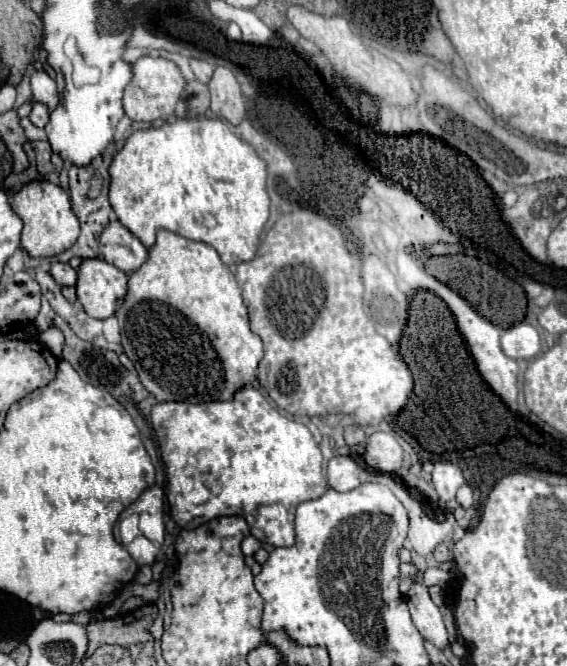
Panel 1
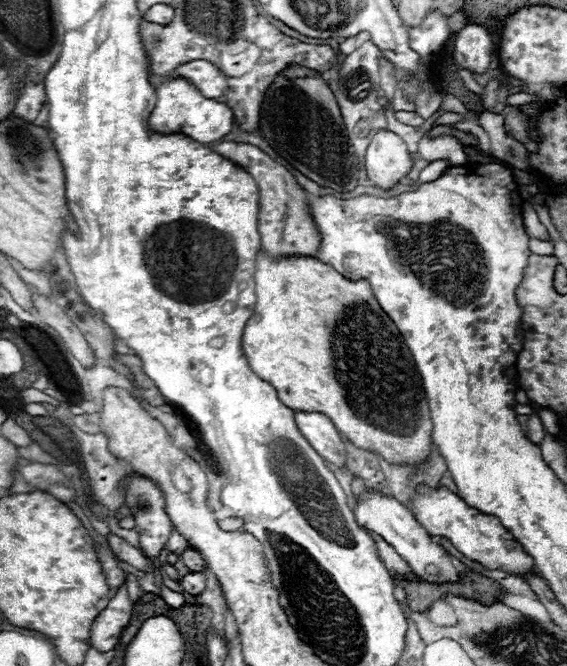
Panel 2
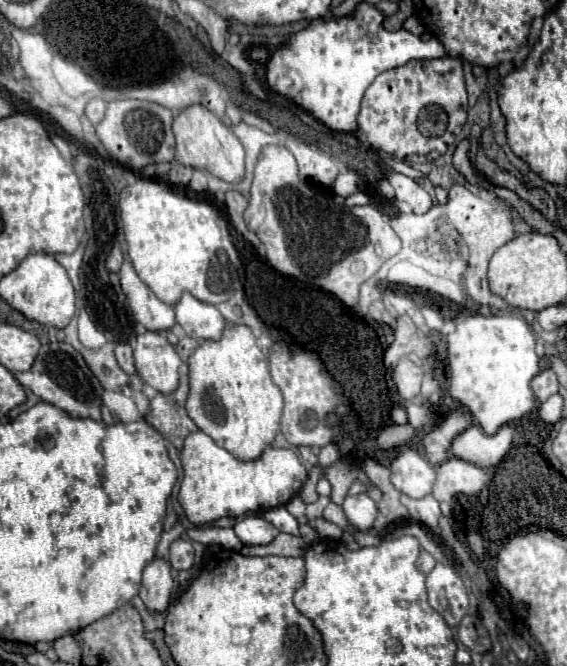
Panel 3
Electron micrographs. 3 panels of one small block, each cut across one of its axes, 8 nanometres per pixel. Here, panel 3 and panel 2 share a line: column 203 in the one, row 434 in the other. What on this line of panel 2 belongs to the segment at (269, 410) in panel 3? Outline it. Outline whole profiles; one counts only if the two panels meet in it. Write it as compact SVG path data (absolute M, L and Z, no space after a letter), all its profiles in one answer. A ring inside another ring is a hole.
M260 250L256 254L254 280L256 280L256 304L254 304L252 318L246 322L244 336L242 336L242 350L244 350L244 356L246 356L252 372L258 378L266 380L288 408L306 410L306 412L318 410L318 412L326 414L336 424L340 434L344 434L346 440L350 440L358 448L372 450L390 462L410 462L414 466L418 462L422 462L432 450L432 420L430 420L430 412L428 412L428 400L426 400L426 394L422 388L422 378L416 370L414 358L412 358L402 334L398 332L398 328L390 320L390 316L386 316L386 312L376 302L376 298L370 290L370 284L366 280L348 280L346 276L336 272L330 264L324 264L312 256L280 256L280 258L272 260L270 254L264 250Z

